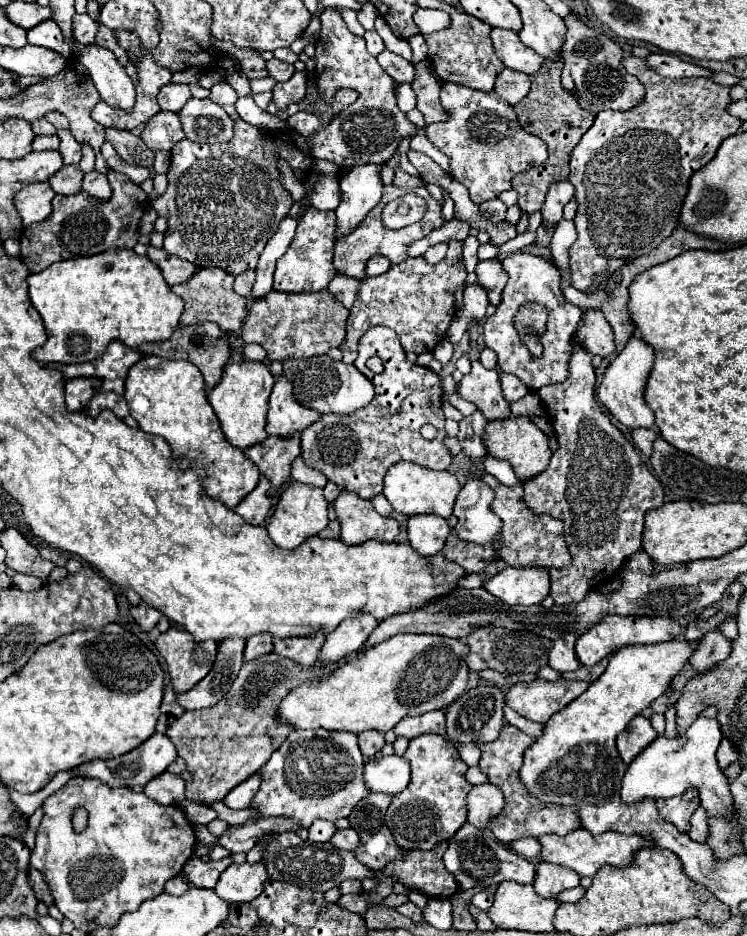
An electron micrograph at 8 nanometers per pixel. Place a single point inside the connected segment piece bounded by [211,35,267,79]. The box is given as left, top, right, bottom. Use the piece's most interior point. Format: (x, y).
(251, 63)

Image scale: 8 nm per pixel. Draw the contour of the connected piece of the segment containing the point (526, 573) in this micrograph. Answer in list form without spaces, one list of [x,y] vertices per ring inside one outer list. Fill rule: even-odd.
[[[507,567],[493,575],[485,589],[507,605],[535,605],[549,595],[549,571],[543,567]]]

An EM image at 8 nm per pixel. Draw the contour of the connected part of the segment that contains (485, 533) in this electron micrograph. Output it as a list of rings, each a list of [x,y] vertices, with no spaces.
[[[475,473],[469,475],[467,485],[459,491],[453,515],[459,519],[455,533],[473,543],[493,543],[501,533],[501,519],[489,509],[493,491],[479,481]]]

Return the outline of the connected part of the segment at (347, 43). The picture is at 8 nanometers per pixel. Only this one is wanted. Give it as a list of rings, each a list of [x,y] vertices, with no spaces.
[[[327,7],[319,19],[321,35],[315,45],[317,87],[327,97],[331,97],[341,87],[351,87],[359,91],[359,99],[341,111],[329,125],[323,125],[319,117],[291,117],[289,123],[293,123],[301,135],[309,135],[313,139],[311,155],[315,159],[331,161],[341,169],[367,163],[387,163],[403,139],[417,135],[417,127],[397,107],[395,81],[391,75],[383,73],[383,69],[377,65],[377,59],[369,55],[365,39],[355,37],[347,29],[339,9]]]

